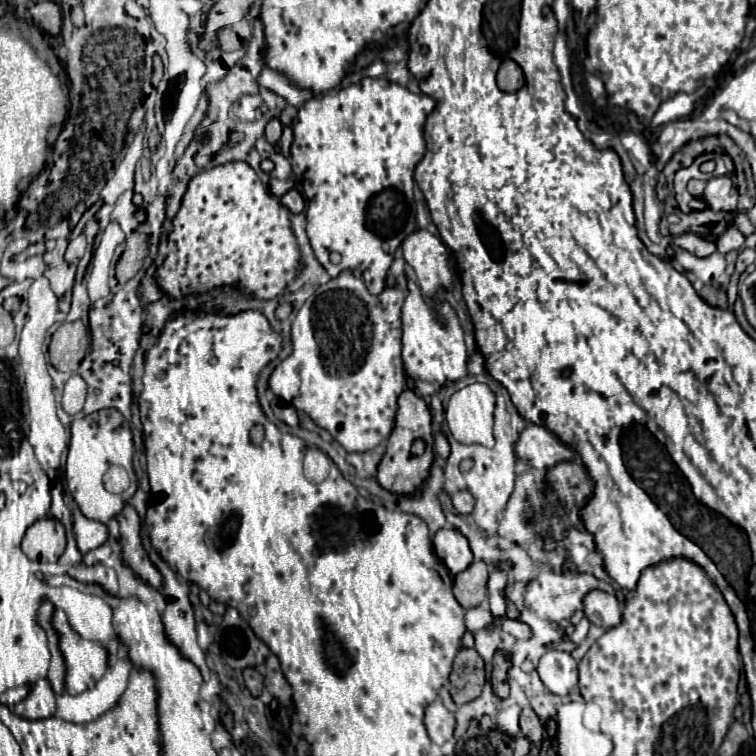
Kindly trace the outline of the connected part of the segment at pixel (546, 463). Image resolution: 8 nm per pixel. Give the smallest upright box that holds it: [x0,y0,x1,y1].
[514,424,574,470]

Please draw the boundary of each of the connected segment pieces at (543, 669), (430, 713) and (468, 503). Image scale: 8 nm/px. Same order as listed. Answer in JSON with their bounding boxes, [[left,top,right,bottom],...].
[[538,650,578,694],[424,700,454,744],[452,490,474,514]]

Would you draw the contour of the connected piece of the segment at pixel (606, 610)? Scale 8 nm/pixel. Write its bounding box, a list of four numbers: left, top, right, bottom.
[582,590,622,628]

